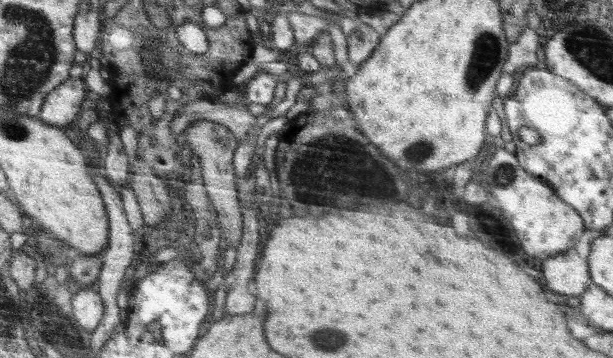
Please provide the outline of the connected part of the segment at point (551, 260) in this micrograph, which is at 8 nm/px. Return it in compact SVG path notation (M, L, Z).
M576 249L546 258L544 276L550 290L578 297L592 283L587 260L581 258Z

